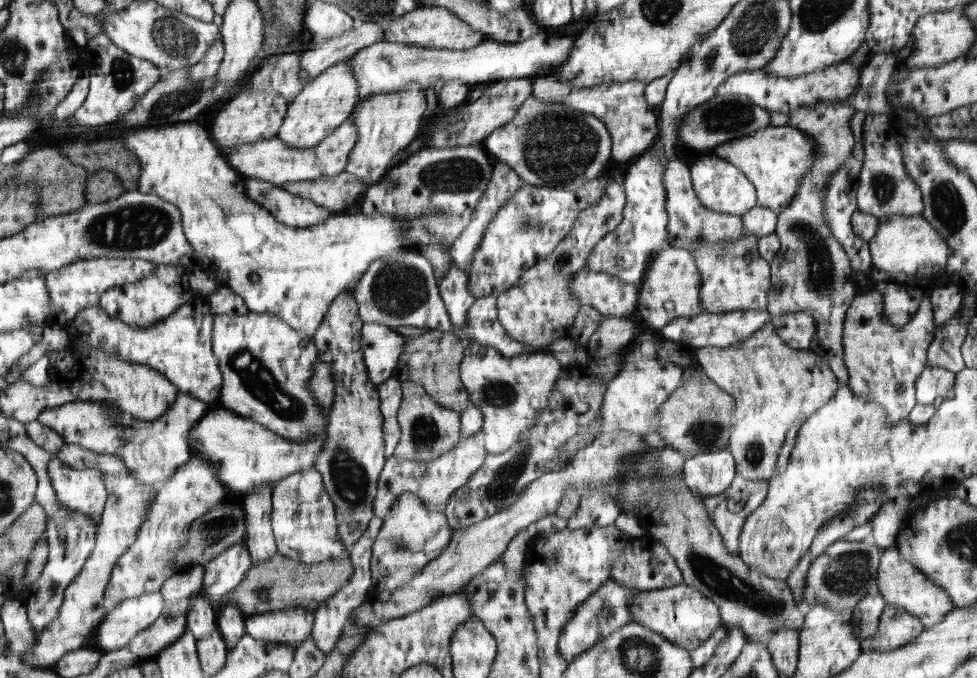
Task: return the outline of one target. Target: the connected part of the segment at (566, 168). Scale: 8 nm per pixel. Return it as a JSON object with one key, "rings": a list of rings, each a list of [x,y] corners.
{"rings":[[[532,94],[521,103],[516,116],[491,132],[480,146],[492,158],[505,161],[523,183],[568,191],[594,179],[612,155],[607,128],[598,117],[574,112],[558,102],[537,100]]]}

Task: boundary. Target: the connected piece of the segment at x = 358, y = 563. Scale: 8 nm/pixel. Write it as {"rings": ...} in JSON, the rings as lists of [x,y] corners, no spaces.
{"rings":[[[373,516],[369,519],[368,528],[366,528],[364,534],[357,539],[357,542],[352,544],[346,554],[353,564],[354,571],[352,576],[350,576],[348,582],[346,582],[340,590],[327,600],[324,600],[324,602],[321,602],[320,606],[313,612],[313,628],[311,628],[309,637],[312,639],[314,647],[325,655],[336,646],[341,631],[354,612],[353,610],[355,610],[364,600],[365,596],[371,592],[371,587],[374,585],[371,573],[372,544],[376,540],[378,532],[380,532],[382,523],[383,520],[381,517]]]}

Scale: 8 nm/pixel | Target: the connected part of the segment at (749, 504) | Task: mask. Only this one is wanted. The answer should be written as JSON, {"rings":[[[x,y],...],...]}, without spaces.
{"rings":[[[735,474],[734,480],[730,483],[730,486],[723,492],[716,495],[699,495],[697,492],[693,492],[694,495],[701,498],[708,517],[712,520],[716,529],[719,531],[722,545],[732,552],[732,554],[738,555],[738,538],[741,532],[743,523],[750,512],[753,512],[757,506],[763,502],[767,492],[767,481],[749,481],[743,479],[738,474]]]}

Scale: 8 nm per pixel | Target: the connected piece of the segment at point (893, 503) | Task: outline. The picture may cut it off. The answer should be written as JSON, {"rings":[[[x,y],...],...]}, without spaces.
{"rings":[[[902,499],[886,500],[873,514],[870,540],[880,549],[891,548],[895,544],[896,534],[906,513]]]}

